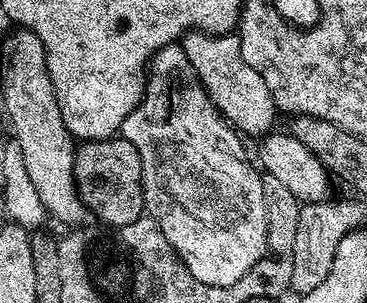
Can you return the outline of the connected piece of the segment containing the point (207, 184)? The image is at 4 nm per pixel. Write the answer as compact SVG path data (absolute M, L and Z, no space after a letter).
M178 45L159 51L149 66L149 89L139 106L123 121L121 136L141 156L146 217L159 225L172 250L195 279L210 286L232 286L267 254L267 193L263 191L260 171L247 163L244 139L211 103L206 90L198 84L171 86L178 69L188 69L187 57Z

